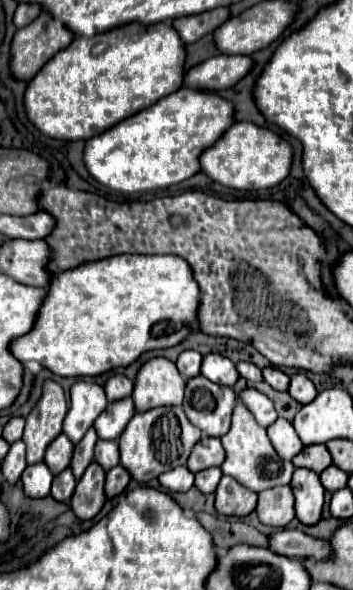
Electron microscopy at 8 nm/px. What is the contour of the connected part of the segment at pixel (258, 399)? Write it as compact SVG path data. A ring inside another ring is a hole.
M246 388L242 394L240 394L240 400L246 404L246 408L254 414L256 422L264 428L268 428L276 418L276 410L274 410L274 404L268 396L264 396L262 392L254 390L254 388Z

